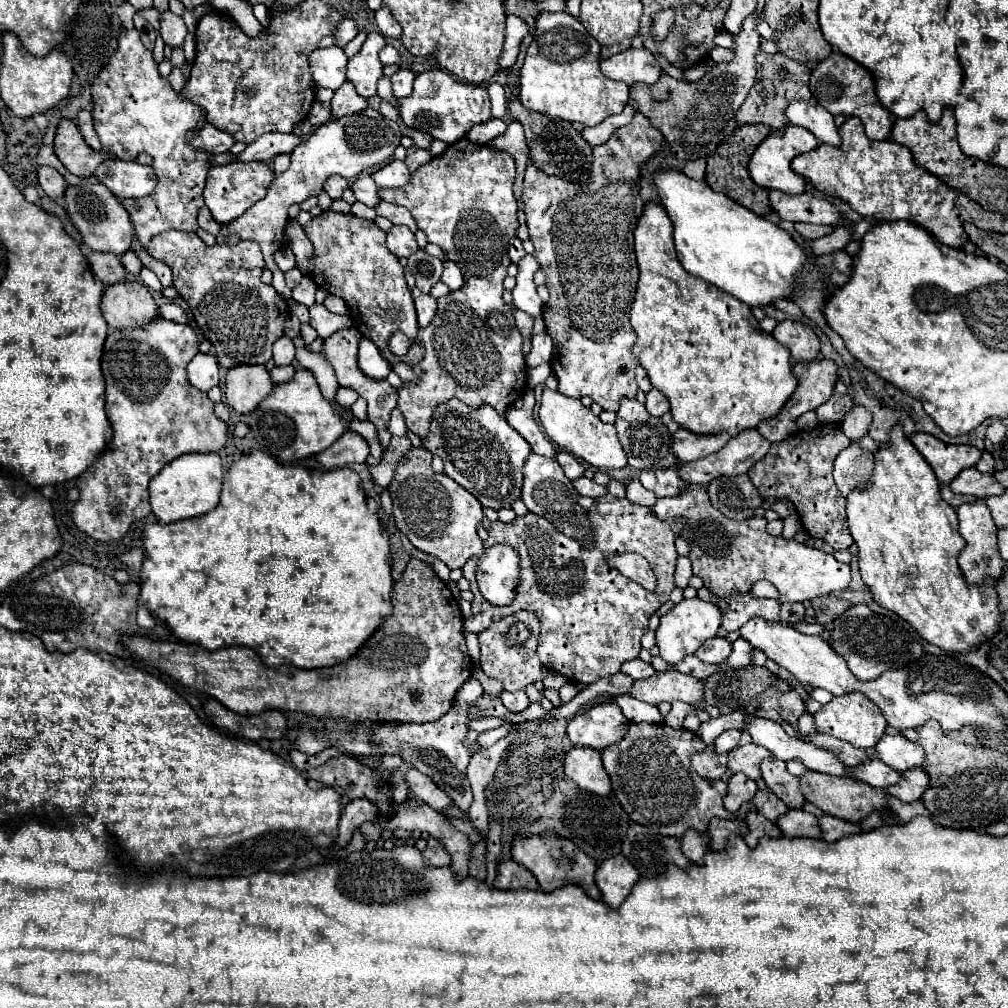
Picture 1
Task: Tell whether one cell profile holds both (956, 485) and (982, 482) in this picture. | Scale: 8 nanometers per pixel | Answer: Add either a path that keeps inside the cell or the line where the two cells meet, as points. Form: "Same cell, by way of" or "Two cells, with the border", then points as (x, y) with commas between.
Same cell, by way of (969, 489)

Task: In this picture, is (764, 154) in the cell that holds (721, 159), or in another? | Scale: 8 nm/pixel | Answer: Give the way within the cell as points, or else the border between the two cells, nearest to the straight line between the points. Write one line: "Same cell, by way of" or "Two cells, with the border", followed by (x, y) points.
Two cells, with the border (768, 190), (759, 187), (751, 179), (748, 172), (748, 164), (755, 149), (769, 136), (772, 130)

